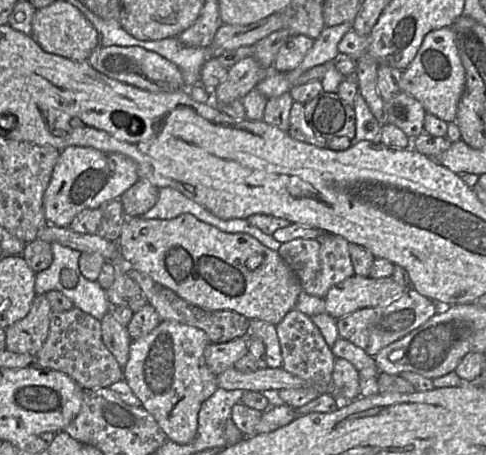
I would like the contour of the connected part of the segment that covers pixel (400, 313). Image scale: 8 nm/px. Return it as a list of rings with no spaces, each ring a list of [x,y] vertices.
[[[408,288],[386,304],[363,308],[337,320],[339,337],[348,340],[374,357],[382,348],[417,329],[437,313],[434,302]]]

